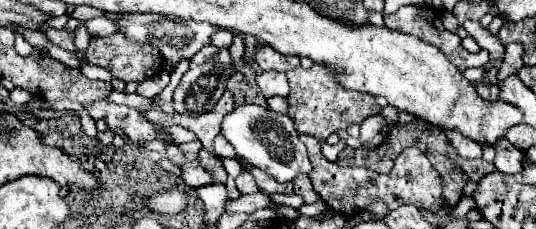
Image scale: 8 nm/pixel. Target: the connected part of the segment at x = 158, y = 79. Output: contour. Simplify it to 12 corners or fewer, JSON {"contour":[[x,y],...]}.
{"contour":[[166,71],[140,82],[136,93],[152,99],[169,84]]}

